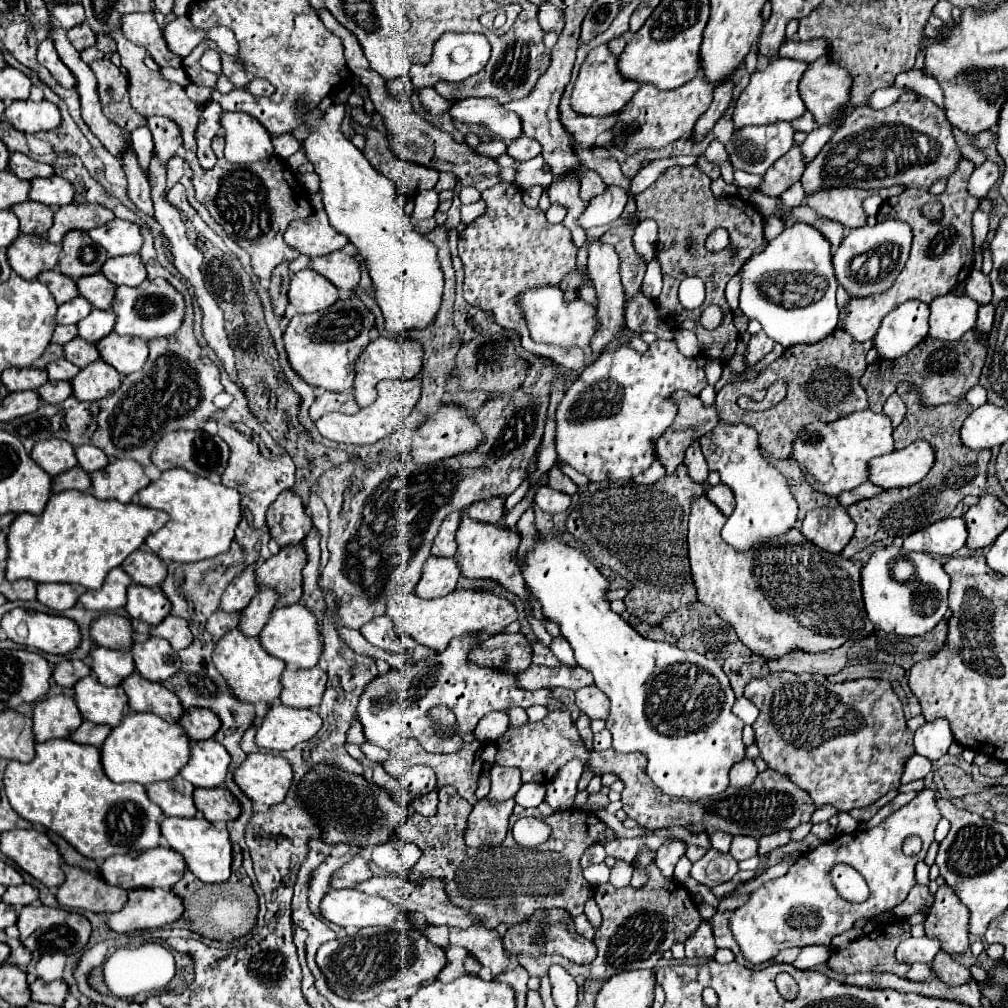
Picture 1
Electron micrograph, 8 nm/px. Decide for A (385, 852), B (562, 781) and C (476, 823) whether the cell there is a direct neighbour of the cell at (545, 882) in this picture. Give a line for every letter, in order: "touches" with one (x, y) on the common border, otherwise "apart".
A: touches (413, 844)
B: touches (563, 810)
C: touches (483, 845)

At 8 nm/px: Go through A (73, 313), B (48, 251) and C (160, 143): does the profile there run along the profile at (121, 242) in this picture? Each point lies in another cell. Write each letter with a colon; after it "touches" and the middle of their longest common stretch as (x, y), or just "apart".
A: apart
B: apart
C: apart

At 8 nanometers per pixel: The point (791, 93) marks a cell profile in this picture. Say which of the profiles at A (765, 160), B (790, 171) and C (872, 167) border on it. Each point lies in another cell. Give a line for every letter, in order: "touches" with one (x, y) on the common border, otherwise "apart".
A: touches (763, 125)
B: apart
C: apart

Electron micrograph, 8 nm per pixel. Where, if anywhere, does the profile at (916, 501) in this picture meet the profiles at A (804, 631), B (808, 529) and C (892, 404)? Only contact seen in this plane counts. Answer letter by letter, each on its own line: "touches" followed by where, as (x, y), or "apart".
A: touches (844, 556)
B: touches (853, 531)
C: touches (906, 409)

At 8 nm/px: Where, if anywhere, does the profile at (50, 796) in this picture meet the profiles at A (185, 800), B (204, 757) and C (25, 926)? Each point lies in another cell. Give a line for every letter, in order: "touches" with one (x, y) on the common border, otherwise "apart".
A: touches (153, 801)
B: apart
C: apart

